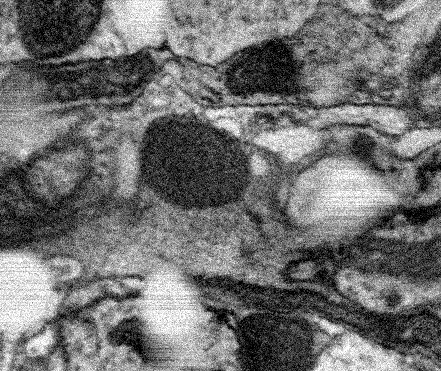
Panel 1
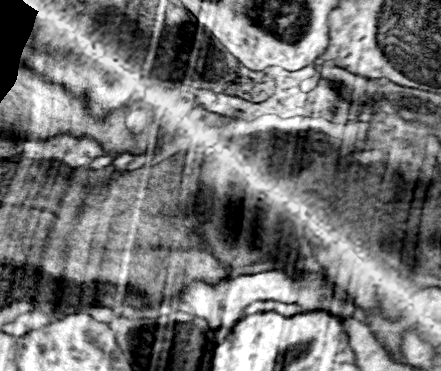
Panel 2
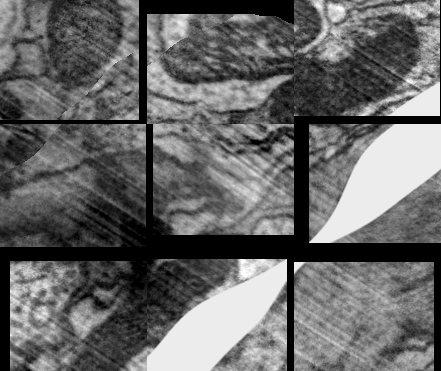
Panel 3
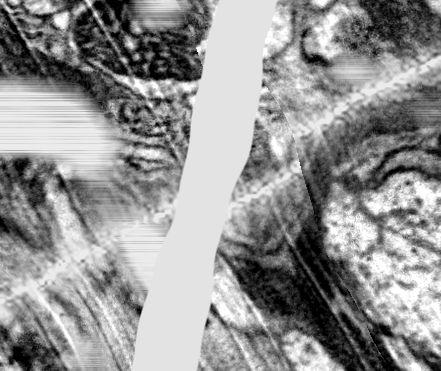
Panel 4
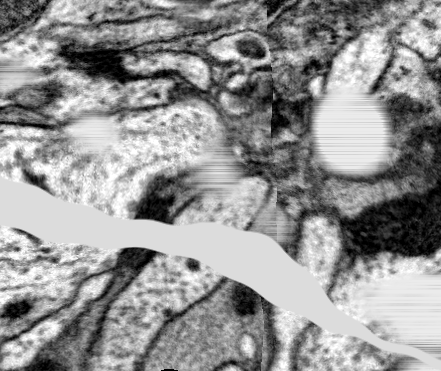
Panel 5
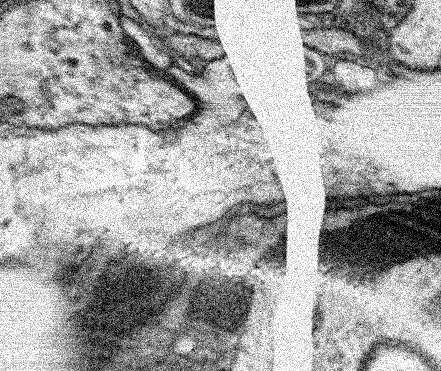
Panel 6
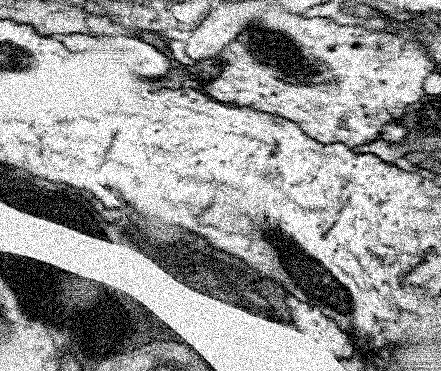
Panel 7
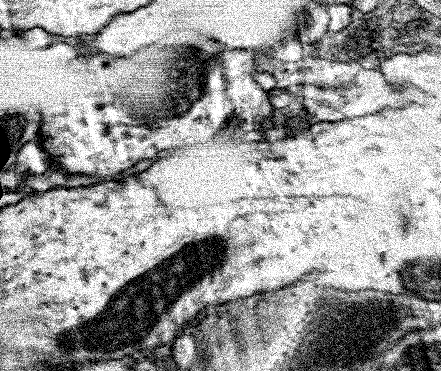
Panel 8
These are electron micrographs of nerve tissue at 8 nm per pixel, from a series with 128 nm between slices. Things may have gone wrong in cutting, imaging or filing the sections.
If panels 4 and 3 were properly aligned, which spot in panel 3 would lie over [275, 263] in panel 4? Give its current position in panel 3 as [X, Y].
[170, 267]

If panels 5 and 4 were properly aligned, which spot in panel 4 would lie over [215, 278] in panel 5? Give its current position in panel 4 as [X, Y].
[248, 336]

